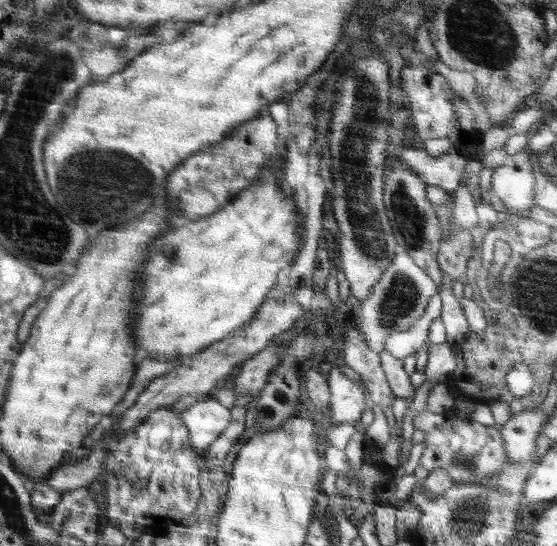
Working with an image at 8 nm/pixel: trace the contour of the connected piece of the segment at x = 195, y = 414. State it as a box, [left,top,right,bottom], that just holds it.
[181,395,231,457]

